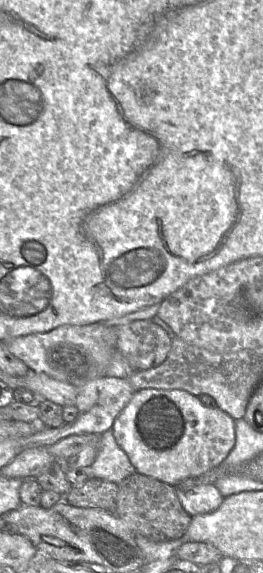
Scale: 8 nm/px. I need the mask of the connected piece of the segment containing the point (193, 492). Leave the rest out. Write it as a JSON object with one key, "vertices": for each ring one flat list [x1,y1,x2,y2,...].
{"vertices":[[214,483,178,486,176,494,183,509,191,517,215,511,224,500]]}

